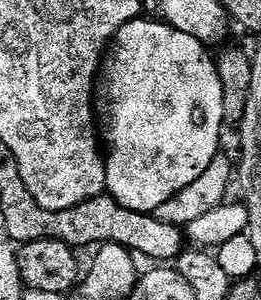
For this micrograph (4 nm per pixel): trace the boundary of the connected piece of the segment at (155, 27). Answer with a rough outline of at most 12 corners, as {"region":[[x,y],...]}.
{"region":[[160,19],[95,85],[108,196],[156,214],[219,155],[225,88]]}

